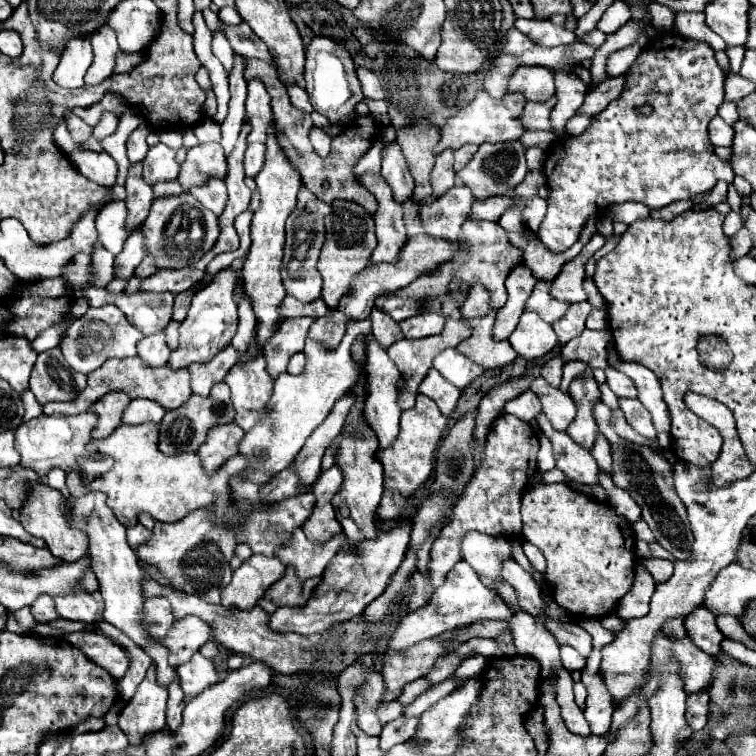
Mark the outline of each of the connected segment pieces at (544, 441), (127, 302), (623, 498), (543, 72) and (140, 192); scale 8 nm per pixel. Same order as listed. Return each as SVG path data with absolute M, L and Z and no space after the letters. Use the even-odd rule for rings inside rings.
M538 434L540 438L540 452L538 452L538 468L540 472L548 472L554 468L554 456L552 456L552 444L548 442L548 438L544 438L544 434Z
M88 288L86 296L90 306L116 304L128 320L144 334L156 334L166 328L172 320L172 306L176 294L172 292L134 292L134 294L112 294L106 288Z
M599 472L599 484L606 490L609 505L619 516L626 518L630 523L641 519L641 508L630 496L629 492L614 485L612 478L605 472Z
M520 66L508 82L508 92L522 92L528 102L544 102L554 94L554 72L544 66Z
M130 164L128 168L128 178L126 178L126 232L132 234L132 230L142 224L148 216L148 208L152 206L152 188L144 184L142 178L142 164Z

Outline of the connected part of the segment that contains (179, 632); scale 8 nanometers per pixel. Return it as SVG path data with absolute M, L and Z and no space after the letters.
M186 616L172 624L168 636L164 636L160 644L168 648L168 664L172 664L172 668L178 668L180 664L186 664L190 656L196 654L198 648L210 638L212 630L206 622L196 616Z

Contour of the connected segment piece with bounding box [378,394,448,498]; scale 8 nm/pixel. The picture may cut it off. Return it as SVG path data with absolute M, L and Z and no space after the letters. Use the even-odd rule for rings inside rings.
M418 394L416 406L402 412L400 434L396 442L378 454L378 460L384 466L384 486L386 488L398 490L404 498L408 498L414 490L418 490L428 480L434 468L434 450L442 438L446 424L448 424L448 418L440 414L436 404L428 396Z

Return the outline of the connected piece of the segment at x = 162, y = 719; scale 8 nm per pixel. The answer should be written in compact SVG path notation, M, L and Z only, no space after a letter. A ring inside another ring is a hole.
M152 664L146 672L146 678L138 686L134 698L118 716L118 726L122 726L124 732L132 732L128 736L128 742L132 746L142 746L146 732L154 732L166 726L166 700L168 690L158 684L156 666Z

